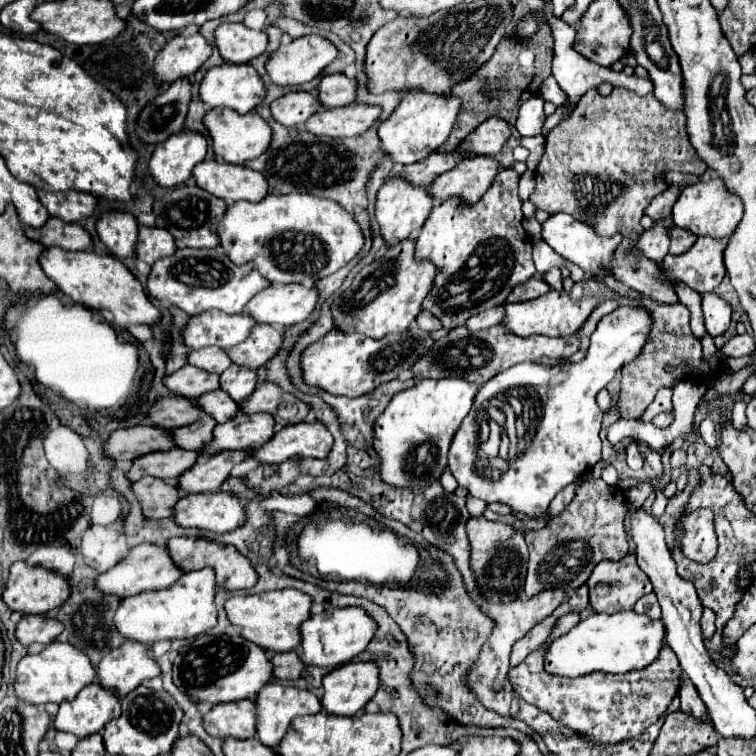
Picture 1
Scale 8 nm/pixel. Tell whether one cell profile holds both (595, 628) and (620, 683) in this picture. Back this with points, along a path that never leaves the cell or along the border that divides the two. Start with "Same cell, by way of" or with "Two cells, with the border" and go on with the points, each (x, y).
Two cells, with the border (558, 677), (575, 679), (587, 677), (592, 673), (631, 673), (633, 670), (643, 669), (651, 664), (651, 662), (654, 662), (663, 646)

